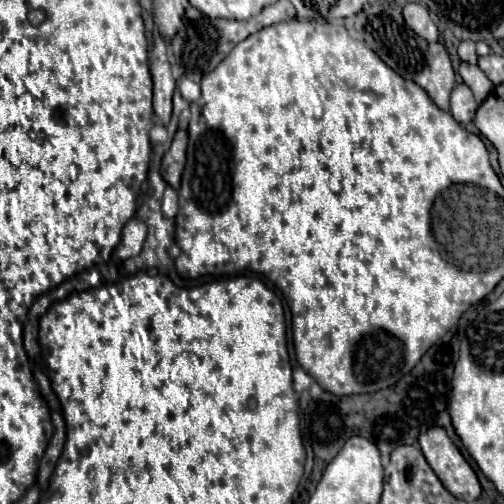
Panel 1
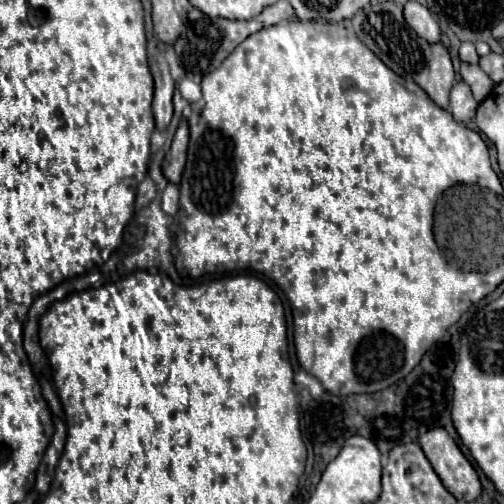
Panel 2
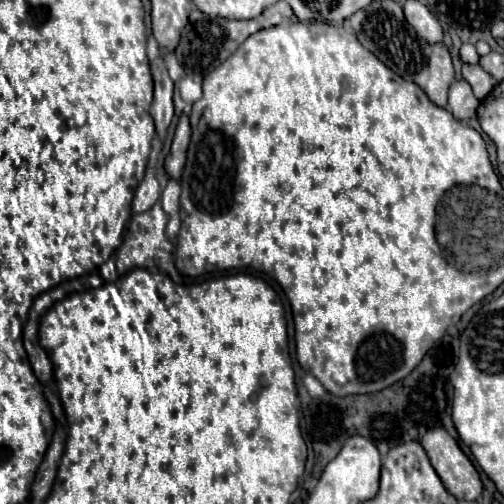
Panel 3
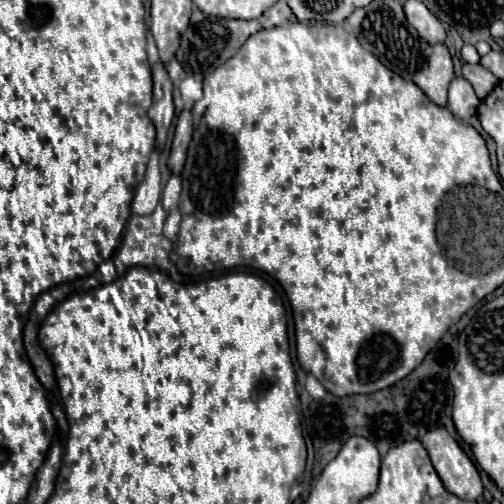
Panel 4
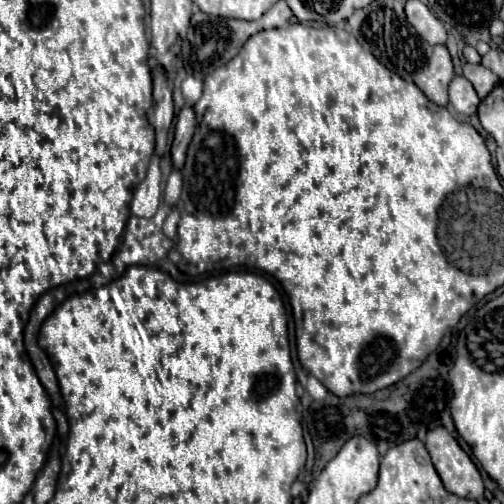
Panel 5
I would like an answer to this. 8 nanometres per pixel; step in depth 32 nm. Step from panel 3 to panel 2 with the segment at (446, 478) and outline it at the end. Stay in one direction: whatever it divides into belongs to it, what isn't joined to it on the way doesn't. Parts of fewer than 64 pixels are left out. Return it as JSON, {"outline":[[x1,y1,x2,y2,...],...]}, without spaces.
{"outline":[[432,428,420,436,420,446,430,460,434,472,442,480,444,488,458,500,476,500,482,492,482,484,474,466,460,452,458,444,448,436,444,428]]}

